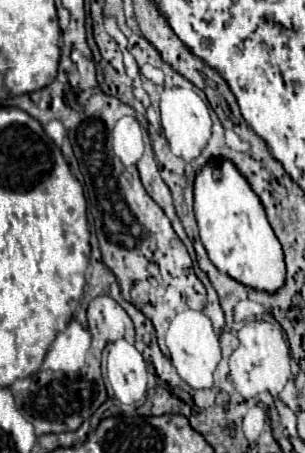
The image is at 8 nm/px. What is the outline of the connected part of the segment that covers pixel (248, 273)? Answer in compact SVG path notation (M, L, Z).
M212 161L198 173L194 181L194 213L200 229L200 239L208 251L208 257L222 273L230 275L234 281L240 281L242 285L248 285L252 289L260 289L266 293L278 293L284 287L286 265L284 265L284 253L282 253L280 241L276 239L266 219L266 213L258 195L250 189L248 181L240 175L240 171L230 161Z

